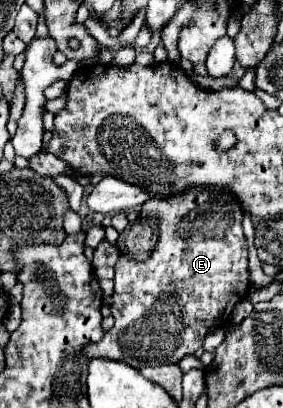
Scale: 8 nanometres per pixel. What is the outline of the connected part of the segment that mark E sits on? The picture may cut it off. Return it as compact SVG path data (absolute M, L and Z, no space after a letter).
M186 190L182 194L176 194L174 198L168 200L158 200L158 198L150 198L144 202L140 211L141 217L153 217L160 224L160 236L158 236L158 244L154 248L154 252L150 254L148 260L144 262L132 262L130 258L120 258L118 264L114 266L116 276L114 276L114 304L112 304L112 316L114 316L114 326L112 330L108 330L104 334L104 338L96 344L88 344L84 346L82 354L86 358L110 358L110 360L120 360L130 364L132 368L144 368L144 366L162 366L162 364L178 364L186 354L194 354L202 342L204 336L208 334L208 328L214 326L222 326L224 318L226 322L230 322L232 318L232 310L234 306L246 298L248 294L248 250L246 250L246 240L244 240L244 232L242 232L242 208L238 206L236 198L226 192L226 190Z

